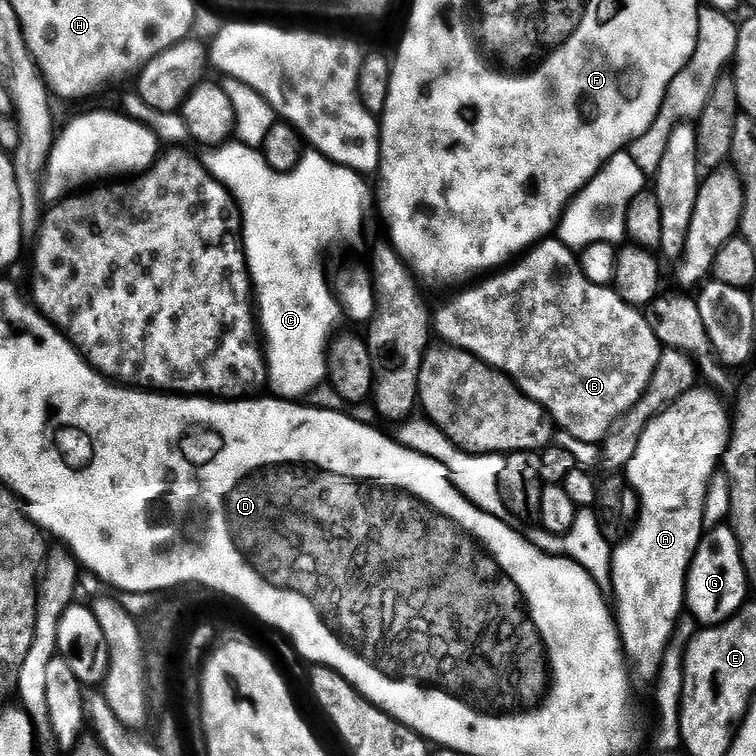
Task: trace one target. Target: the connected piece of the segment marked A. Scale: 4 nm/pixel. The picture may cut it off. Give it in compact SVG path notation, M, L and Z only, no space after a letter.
M696 386L649 421L640 436L637 452L626 467L628 483L638 497L638 526L631 529L624 543L615 545L610 588L616 591L614 615L618 621L623 649L644 672L655 673L659 669L664 660L664 651L672 643L676 625L685 611L688 571L706 531L704 511L708 489L712 487L724 454L728 451L729 409L728 412L724 409L724 404L716 397L719 395L715 391L704 388Z

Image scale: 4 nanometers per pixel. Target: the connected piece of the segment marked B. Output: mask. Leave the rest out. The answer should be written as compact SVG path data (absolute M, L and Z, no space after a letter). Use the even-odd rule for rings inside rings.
M549 238L540 241L535 248L523 253L511 266L481 279L475 286L468 286L457 300L446 305L440 313L434 316L434 332L443 343L451 344L454 348L461 348L470 354L474 354L482 362L490 367L505 372L519 388L534 402L544 407L545 412L552 418L553 425L557 429L568 432L574 438L582 438L582 442L600 444L604 442L614 426L619 425L622 419L642 399L644 392L650 386L654 377L655 368L658 366L662 351L662 345L650 330L647 315L641 309L626 303L615 287L607 284L595 284L586 278L586 274L580 269L577 253L568 248L559 238Z

